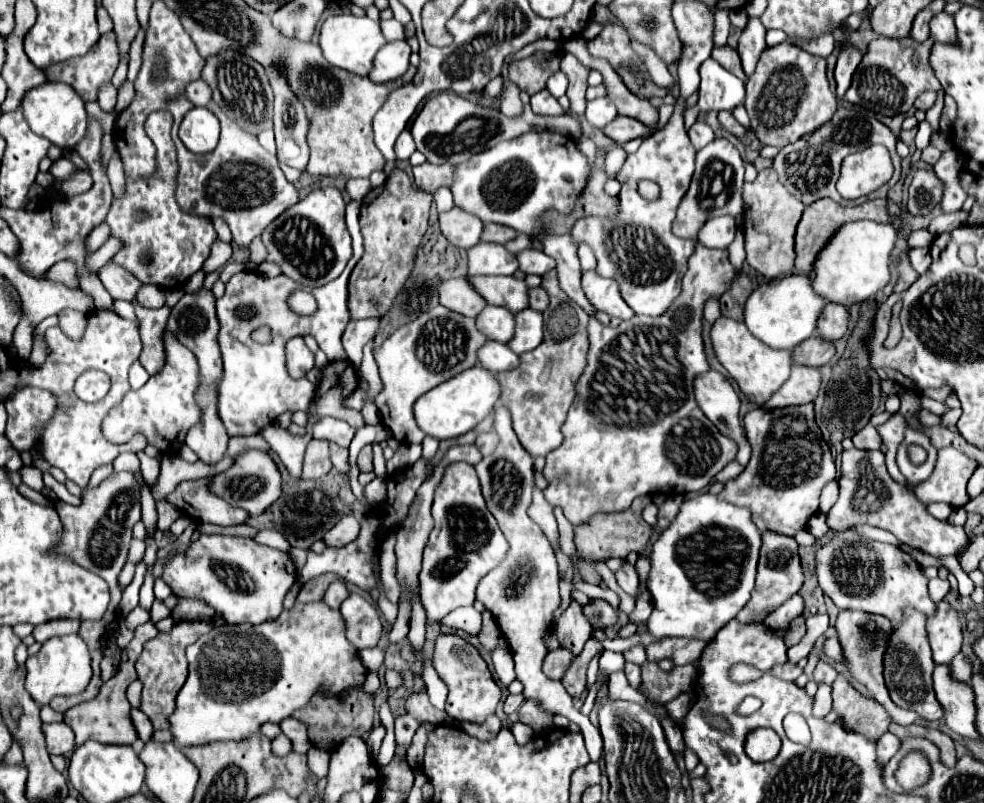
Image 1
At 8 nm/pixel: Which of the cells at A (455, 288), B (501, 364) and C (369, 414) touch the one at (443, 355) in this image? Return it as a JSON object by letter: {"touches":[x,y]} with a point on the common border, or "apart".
{"A":{"touches":[455,312]},"B":{"touches":[478,351]},"C":{"touches":[378,410]}}

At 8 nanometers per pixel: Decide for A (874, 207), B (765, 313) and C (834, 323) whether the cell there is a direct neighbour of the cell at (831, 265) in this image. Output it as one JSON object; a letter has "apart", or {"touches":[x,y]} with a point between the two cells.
{"A":{"touches":[837,229]},"B":{"touches":[814,289]},"C":{"touches":[837,302]}}

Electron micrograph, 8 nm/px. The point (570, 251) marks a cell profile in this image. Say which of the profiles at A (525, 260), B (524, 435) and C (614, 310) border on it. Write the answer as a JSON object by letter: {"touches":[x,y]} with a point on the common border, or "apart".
{"A":{"touches":[550,256]},"B":{"touches":[568,295]},"C":{"touches":[584,294]}}

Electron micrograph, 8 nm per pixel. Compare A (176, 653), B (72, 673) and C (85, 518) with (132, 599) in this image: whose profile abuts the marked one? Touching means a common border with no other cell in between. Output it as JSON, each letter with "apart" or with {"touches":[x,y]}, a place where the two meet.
{"A":"apart","B":"apart","C":{"touches":[119,604]}}

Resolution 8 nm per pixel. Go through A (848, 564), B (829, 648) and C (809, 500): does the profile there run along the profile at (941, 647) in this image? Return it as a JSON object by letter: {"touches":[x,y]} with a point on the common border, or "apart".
{"A":{"touches":[935,611]},"B":"apart","C":"apart"}

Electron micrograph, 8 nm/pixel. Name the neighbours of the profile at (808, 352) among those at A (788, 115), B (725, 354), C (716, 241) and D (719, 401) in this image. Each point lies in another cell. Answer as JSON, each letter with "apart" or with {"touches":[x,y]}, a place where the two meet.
{"A":"apart","B":{"touches":[791,357]},"C":"apart","D":"apart"}

